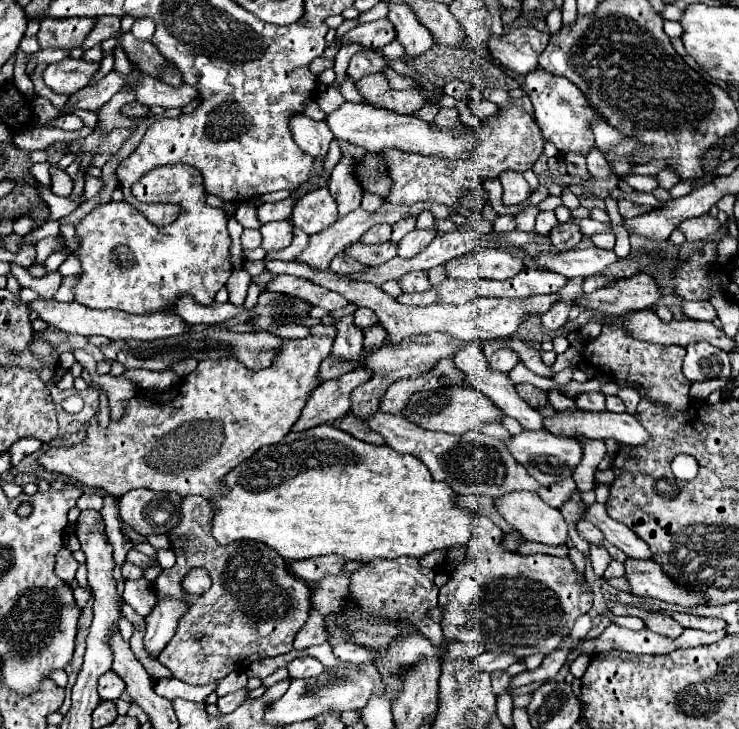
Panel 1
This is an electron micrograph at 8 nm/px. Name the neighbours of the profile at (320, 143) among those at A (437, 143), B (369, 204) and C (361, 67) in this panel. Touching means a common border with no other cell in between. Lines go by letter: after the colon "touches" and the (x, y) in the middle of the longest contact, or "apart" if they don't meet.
A: touches (330, 128)
B: apart
C: apart

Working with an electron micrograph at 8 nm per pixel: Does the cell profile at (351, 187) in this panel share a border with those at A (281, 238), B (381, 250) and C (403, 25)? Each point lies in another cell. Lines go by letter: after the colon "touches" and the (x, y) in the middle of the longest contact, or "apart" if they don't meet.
A: apart
B: apart
C: apart

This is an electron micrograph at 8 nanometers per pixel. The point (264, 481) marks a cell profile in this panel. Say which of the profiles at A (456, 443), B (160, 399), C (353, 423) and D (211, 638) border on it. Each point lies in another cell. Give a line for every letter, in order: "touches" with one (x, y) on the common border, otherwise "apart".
A: touches (424, 465)
B: touches (245, 459)
C: touches (358, 439)
D: touches (239, 540)

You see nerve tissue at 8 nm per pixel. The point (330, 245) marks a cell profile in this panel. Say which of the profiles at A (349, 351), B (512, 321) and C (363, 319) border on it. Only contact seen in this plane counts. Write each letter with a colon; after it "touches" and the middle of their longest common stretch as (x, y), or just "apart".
A: apart
B: touches (310, 266)
C: apart

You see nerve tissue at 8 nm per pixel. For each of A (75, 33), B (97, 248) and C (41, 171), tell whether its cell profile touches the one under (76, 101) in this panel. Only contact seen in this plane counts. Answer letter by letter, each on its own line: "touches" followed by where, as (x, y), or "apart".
A: apart
B: apart
C: apart

